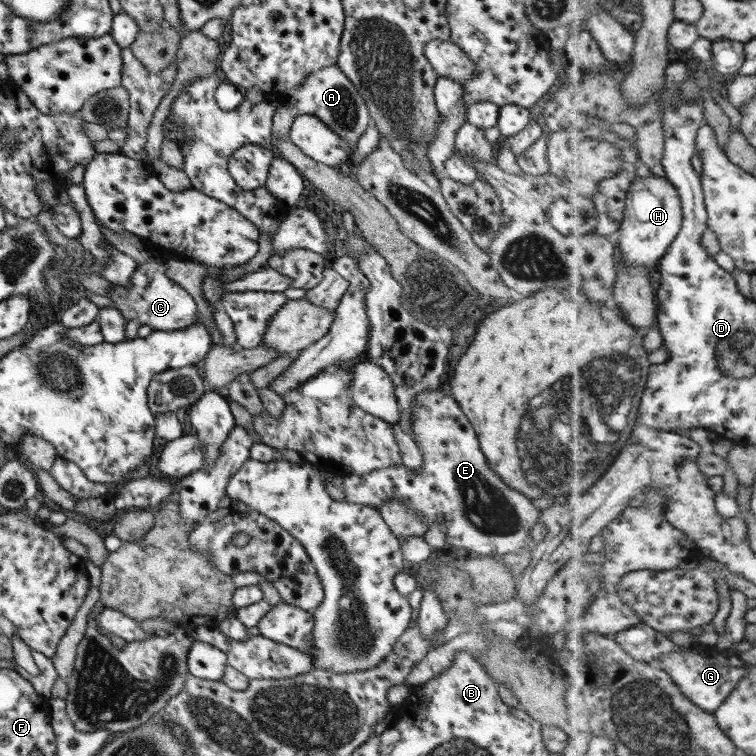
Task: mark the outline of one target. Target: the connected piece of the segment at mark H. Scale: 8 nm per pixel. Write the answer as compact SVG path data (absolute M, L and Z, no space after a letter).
M653 174L637 177L631 183L625 218L615 237L618 257L627 259L634 267L656 268L678 238L683 222L682 197L669 179Z

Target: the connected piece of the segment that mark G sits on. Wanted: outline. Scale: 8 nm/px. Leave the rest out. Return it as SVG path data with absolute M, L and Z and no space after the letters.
M681 649L679 652L664 654L657 664L658 668L666 670L680 686L682 692L703 710L714 713L734 692L750 671L750 665L741 660L739 655L731 655L724 651L713 654L699 654L691 649Z

